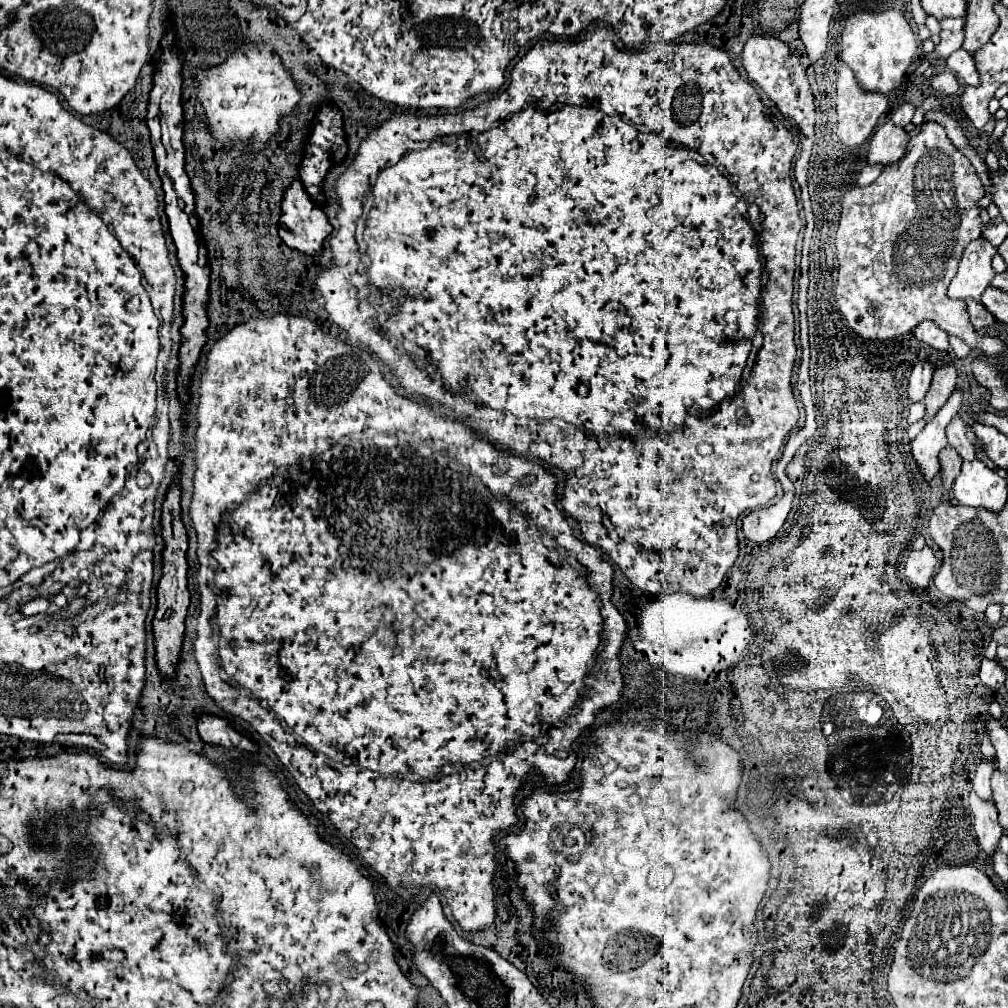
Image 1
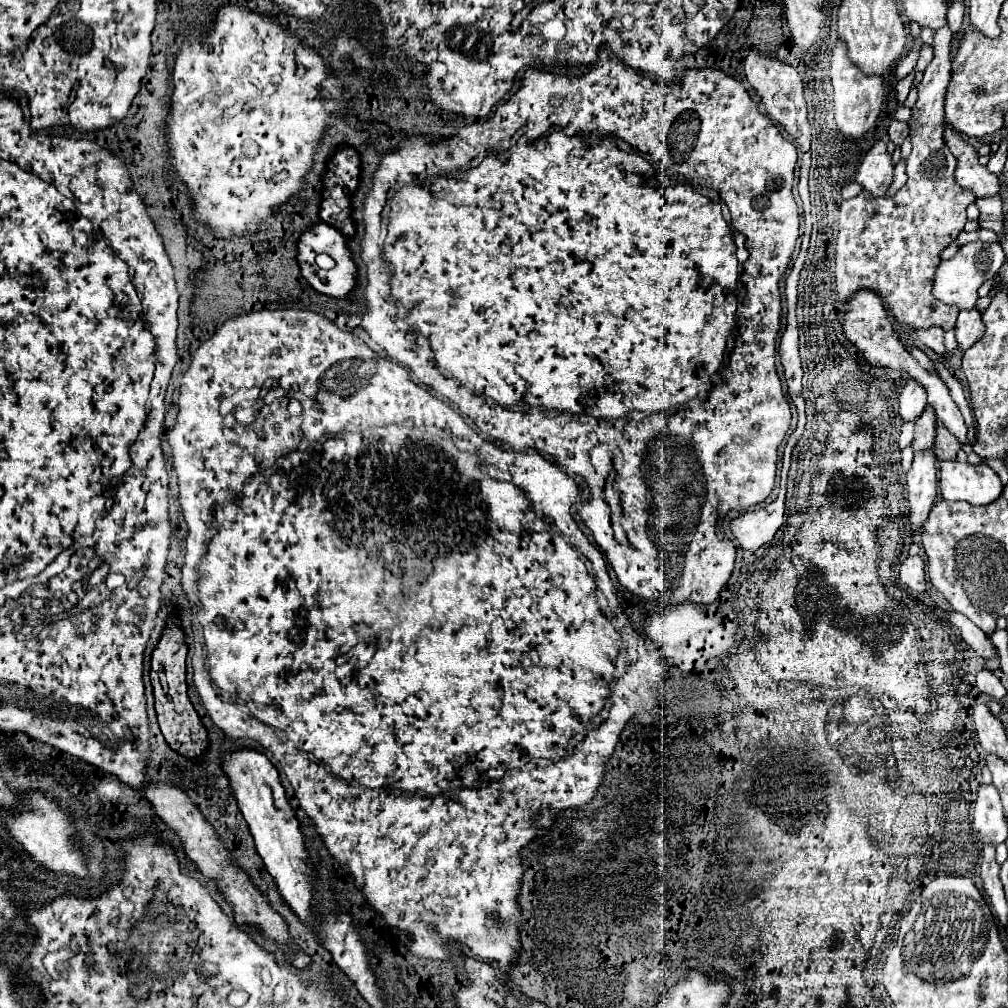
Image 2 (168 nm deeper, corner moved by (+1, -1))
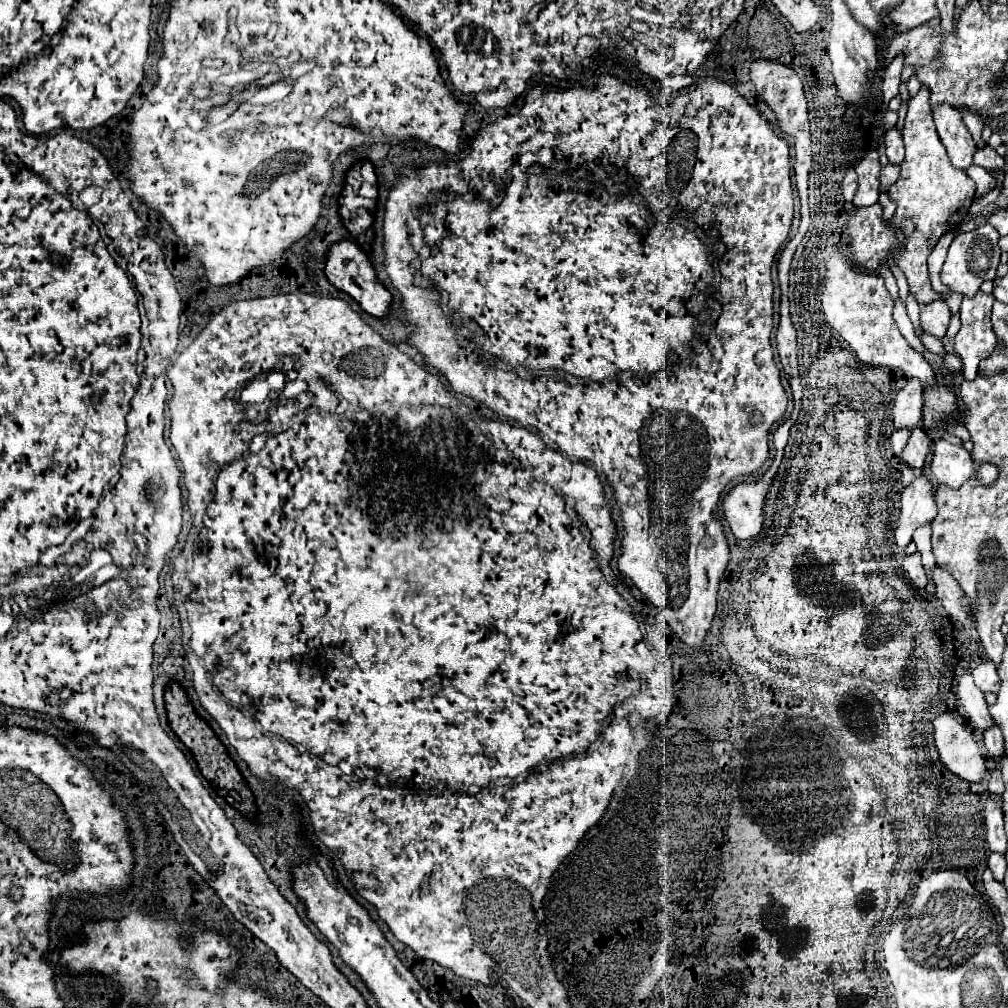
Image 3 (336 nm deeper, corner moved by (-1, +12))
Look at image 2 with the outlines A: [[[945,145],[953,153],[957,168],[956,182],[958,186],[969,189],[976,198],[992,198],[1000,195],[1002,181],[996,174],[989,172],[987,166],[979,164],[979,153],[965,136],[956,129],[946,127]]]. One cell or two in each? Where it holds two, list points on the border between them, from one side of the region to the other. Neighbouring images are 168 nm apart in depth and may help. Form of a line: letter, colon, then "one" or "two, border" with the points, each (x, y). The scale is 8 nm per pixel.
A: one

